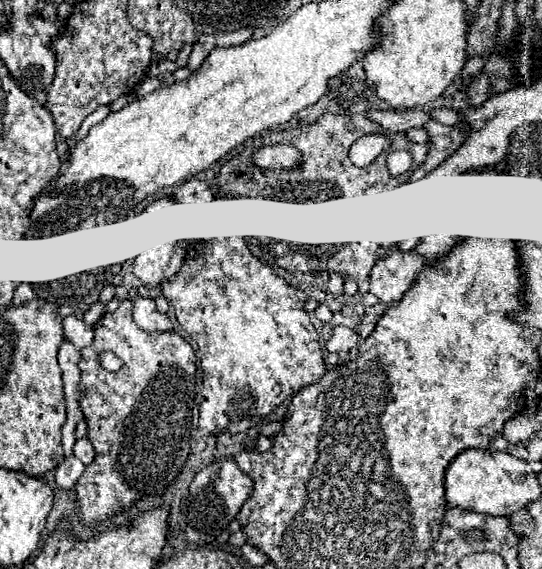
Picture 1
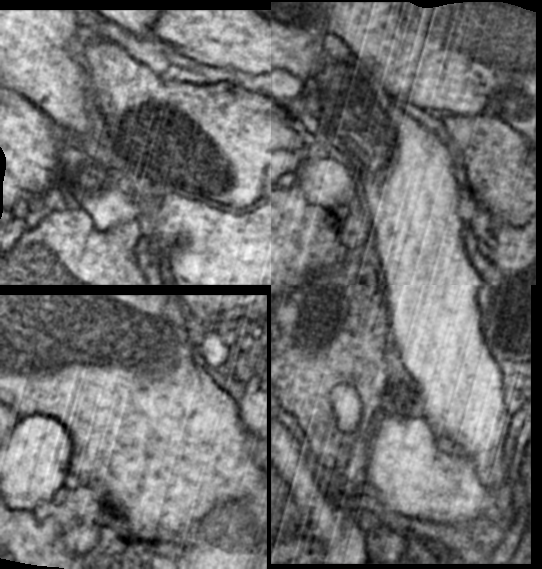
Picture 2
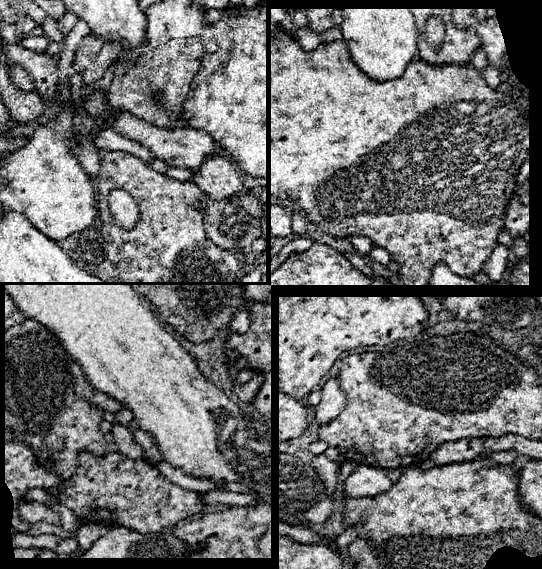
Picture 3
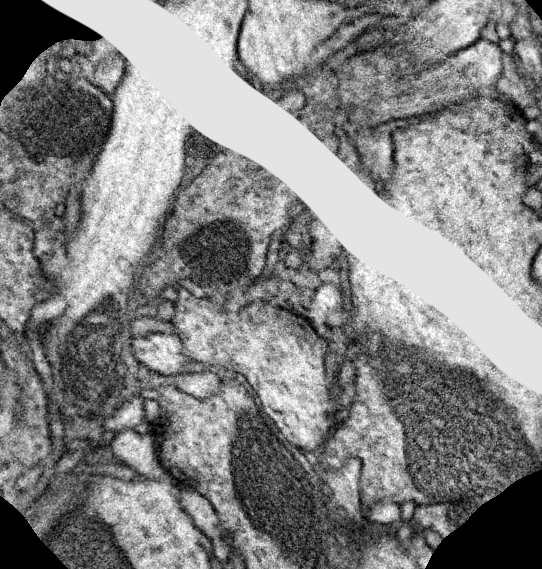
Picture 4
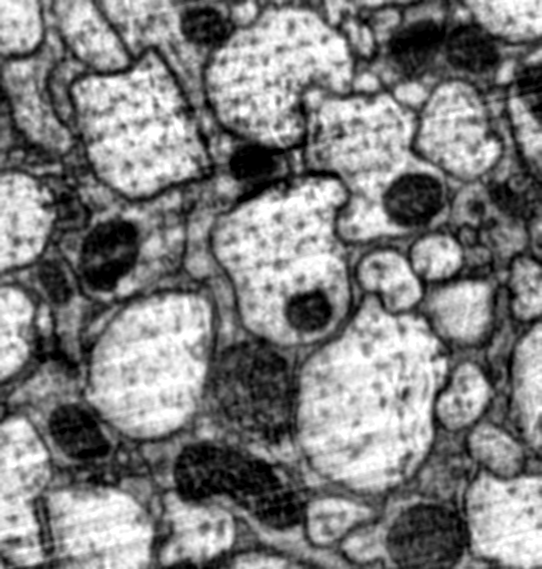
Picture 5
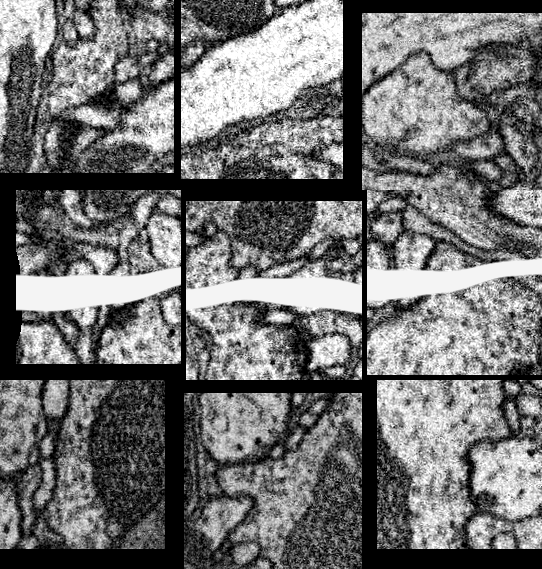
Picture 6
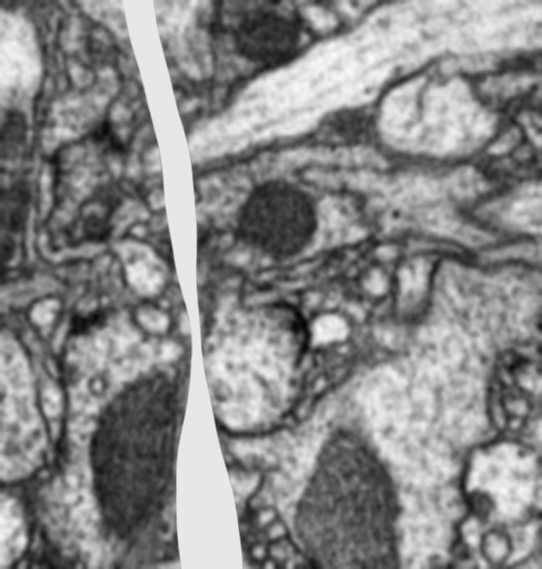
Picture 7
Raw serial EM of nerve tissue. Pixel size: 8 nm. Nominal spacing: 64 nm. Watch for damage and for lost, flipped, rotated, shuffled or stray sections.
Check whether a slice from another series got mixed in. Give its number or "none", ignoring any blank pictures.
5

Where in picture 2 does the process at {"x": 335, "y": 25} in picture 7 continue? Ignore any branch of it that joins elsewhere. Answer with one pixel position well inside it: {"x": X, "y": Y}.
{"x": 514, "y": 402}

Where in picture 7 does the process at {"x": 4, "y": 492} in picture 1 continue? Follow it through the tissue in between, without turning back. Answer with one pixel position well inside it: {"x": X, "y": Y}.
{"x": 0, "y": 534}

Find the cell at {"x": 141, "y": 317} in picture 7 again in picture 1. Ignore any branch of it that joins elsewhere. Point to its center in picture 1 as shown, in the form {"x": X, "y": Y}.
{"x": 146, "y": 314}

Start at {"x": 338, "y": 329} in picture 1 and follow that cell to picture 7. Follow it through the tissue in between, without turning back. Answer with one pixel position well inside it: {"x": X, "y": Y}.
{"x": 328, "y": 330}

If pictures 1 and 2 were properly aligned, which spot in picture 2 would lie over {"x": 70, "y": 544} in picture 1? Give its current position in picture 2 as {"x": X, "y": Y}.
{"x": 83, "y": 39}

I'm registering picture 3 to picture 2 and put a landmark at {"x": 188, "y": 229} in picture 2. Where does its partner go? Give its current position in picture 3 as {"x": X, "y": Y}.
{"x": 382, "y": 313}

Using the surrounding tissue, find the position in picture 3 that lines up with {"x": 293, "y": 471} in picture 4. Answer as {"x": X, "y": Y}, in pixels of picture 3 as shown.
{"x": 449, "y": 342}

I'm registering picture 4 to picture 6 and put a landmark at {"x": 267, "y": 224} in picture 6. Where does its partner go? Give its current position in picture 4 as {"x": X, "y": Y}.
{"x": 214, "y": 263}

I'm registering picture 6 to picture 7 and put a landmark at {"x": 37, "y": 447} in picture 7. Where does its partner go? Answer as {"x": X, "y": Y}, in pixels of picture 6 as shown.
{"x": 33, "y": 440}

